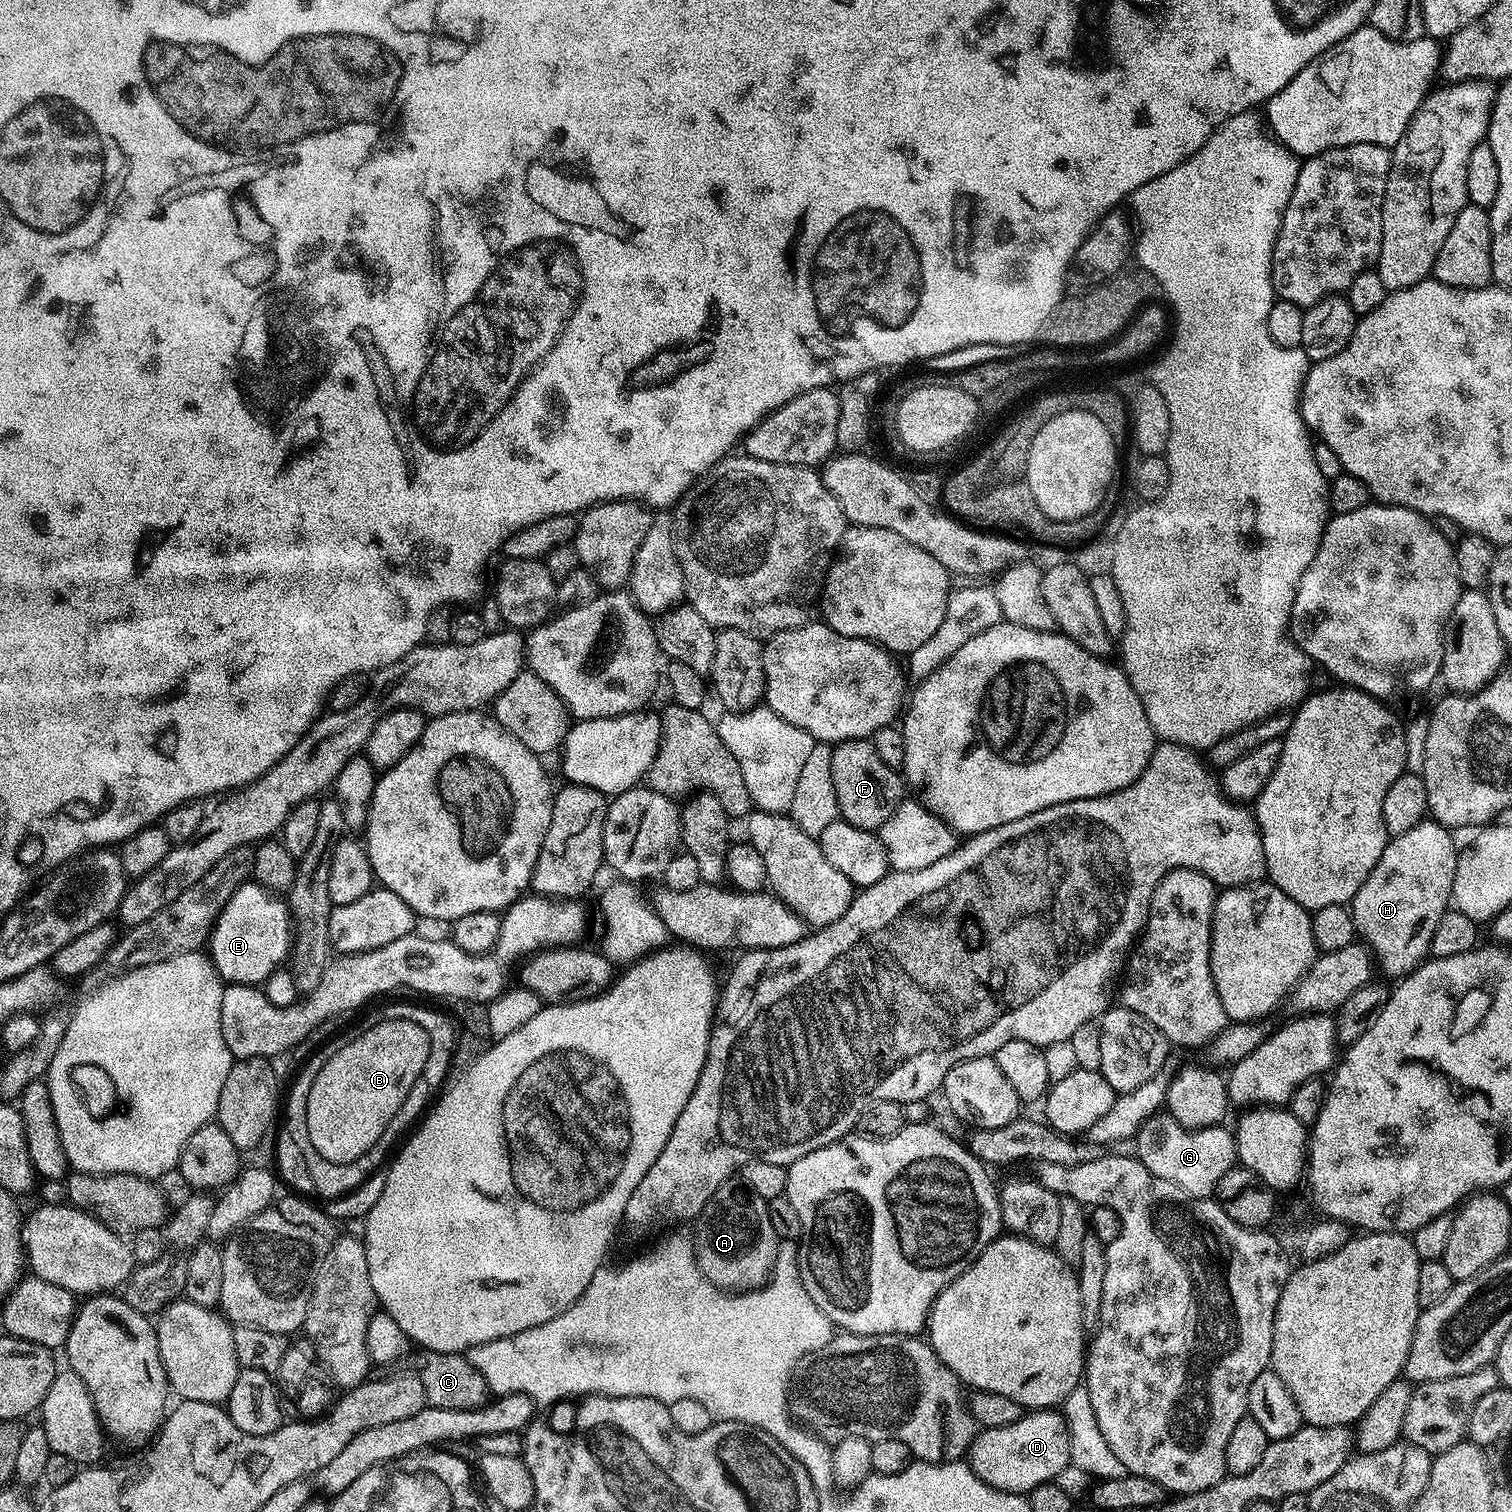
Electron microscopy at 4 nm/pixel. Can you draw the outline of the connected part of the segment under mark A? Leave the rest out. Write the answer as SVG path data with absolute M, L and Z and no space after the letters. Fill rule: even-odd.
M735 1179L727 1180L710 1198L698 1219L695 1221L696 1261L702 1274L715 1288L725 1292L753 1292L767 1284L780 1239L774 1234L770 1223L768 1201L758 1198L749 1188Z

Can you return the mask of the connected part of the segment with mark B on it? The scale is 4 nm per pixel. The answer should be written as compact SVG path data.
M386 1021L380 1023L380 1028L373 1028L367 1036L361 1037L355 1044L348 1045L348 1048L340 1052L340 1055L324 1068L324 1072L320 1073L320 1079L312 1090L309 1104L311 1131L308 1134L315 1141L317 1149L332 1160L351 1160L355 1157L359 1161L363 1156L369 1155L391 1118L403 1109L403 1103L411 1086L425 1075L426 1052L427 1041L424 1032L416 1028L415 1024Z

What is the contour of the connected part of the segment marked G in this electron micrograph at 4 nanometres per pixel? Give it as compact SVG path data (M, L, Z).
M1167 1114L1151 1116L1134 1137L1134 1155L1137 1160L1158 1178L1174 1182L1186 1194L1203 1200L1215 1193L1222 1174L1237 1167L1236 1138L1227 1127L1183 1128L1177 1120Z

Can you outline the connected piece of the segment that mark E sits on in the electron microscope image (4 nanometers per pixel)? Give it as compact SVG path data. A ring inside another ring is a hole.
M249 882L240 885L240 889L233 894L230 900L226 902L224 909L218 914L206 948L210 953L212 965L215 966L221 980L228 984L260 986L289 959L294 948L293 928L294 920L290 915L287 903L279 895L263 888L262 885Z

